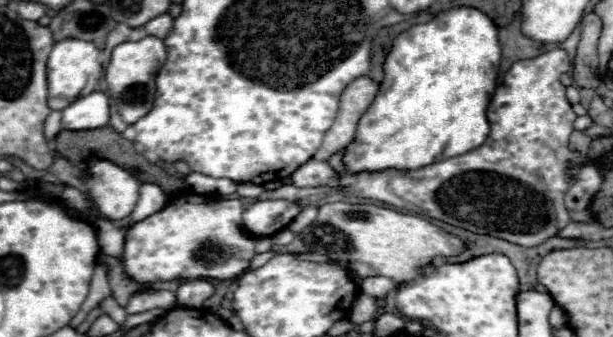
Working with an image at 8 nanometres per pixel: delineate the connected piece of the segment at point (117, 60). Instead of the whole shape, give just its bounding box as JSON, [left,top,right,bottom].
[105,37,165,123]

